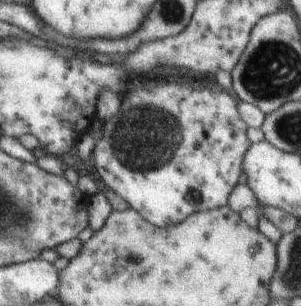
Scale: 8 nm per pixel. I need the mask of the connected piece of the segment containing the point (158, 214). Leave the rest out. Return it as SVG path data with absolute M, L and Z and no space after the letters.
M197 77L193 80L193 84L189 82L170 82L163 81L159 84L147 84L147 86L141 86L141 84L135 84L120 97L121 108L119 108L119 114L111 120L103 121L103 127L101 130L102 137L95 142L93 149L93 158L95 158L95 170L99 173L103 182L109 186L109 188L116 192L123 200L127 201L130 208L136 210L141 216L148 220L151 224L158 226L159 228L171 228L180 222L183 222L190 214L195 214L201 211L212 211L218 208L223 208L229 202L229 196L237 183L239 182L239 176L241 176L243 158L245 158L245 152L249 148L250 142L247 139L245 132L248 126L241 120L238 108L241 106L239 99L232 91L223 89L215 78L201 78Z

